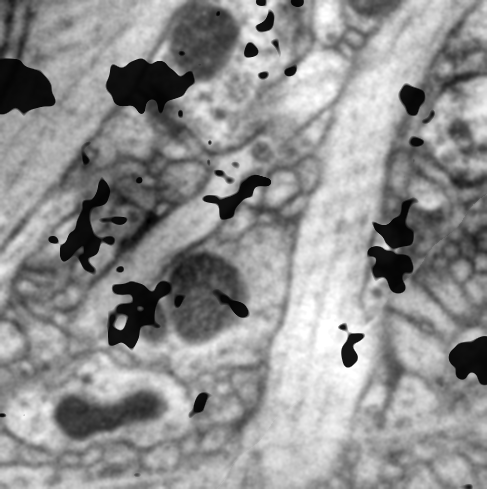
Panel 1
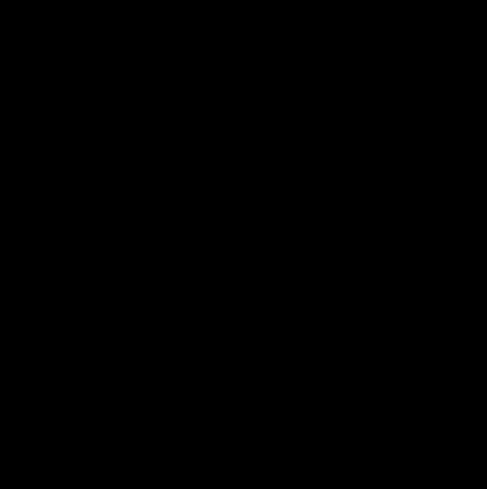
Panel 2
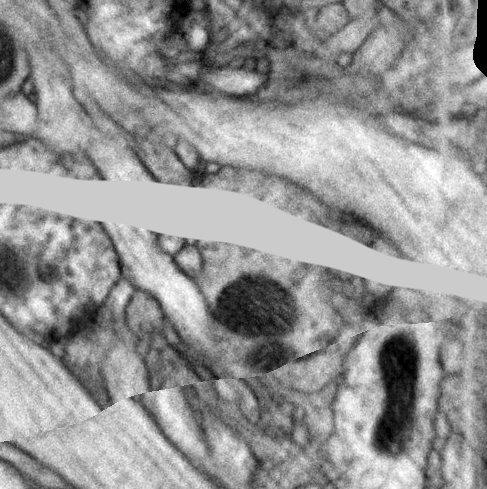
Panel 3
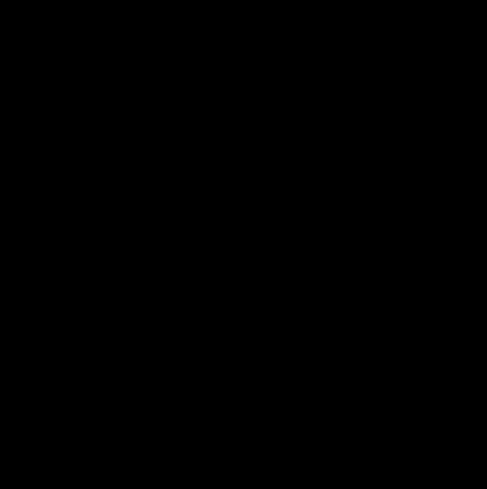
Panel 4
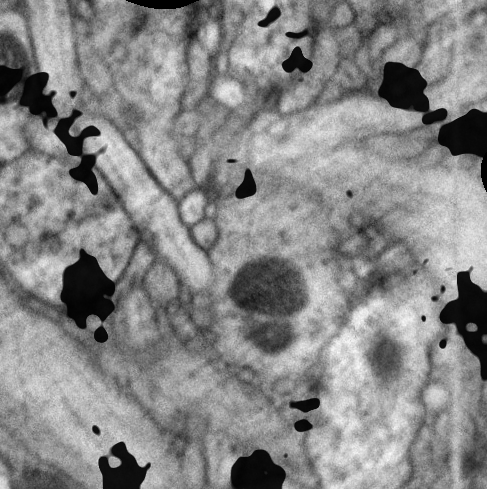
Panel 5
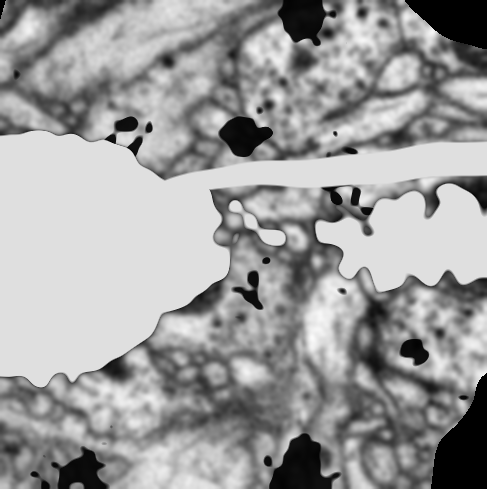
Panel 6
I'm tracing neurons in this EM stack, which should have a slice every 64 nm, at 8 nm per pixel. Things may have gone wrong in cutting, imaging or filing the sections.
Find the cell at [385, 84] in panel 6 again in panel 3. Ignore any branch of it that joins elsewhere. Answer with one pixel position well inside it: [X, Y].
[19, 115]

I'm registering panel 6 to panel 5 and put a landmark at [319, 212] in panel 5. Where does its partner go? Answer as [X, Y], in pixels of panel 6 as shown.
[251, 357]

